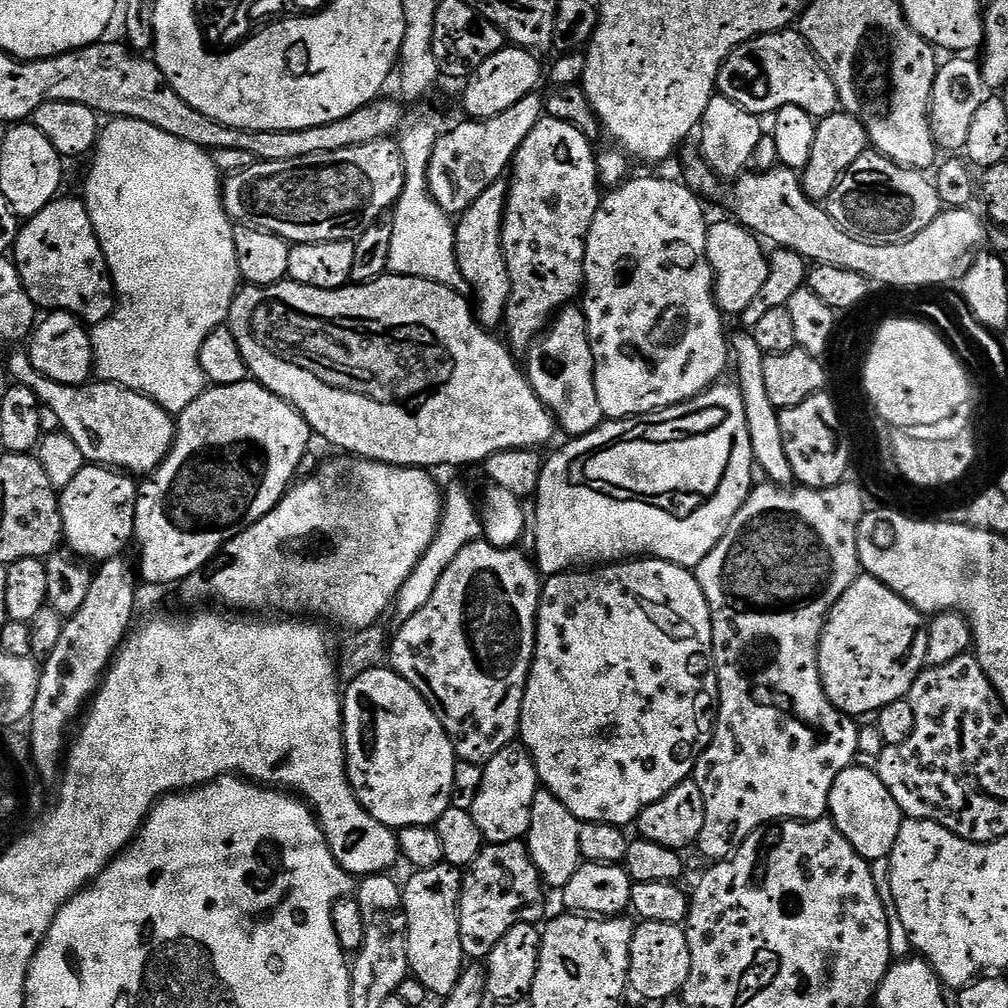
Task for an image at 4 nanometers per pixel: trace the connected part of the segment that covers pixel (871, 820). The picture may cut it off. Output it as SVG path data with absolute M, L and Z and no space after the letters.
M853 766L842 770L838 778L834 778L834 786L830 790L827 815L837 830L854 846L854 850L864 860L887 860L894 850L894 842L898 842L898 830L906 819L900 811L898 802L890 794L890 790L882 782L879 771Z

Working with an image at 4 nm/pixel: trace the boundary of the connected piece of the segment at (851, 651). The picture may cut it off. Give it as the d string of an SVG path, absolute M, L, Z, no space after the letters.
M860 575L850 590L838 598L824 624L824 633L820 639L820 677L832 705L845 716L861 718L871 717L881 708L890 706L890 702L905 699L928 664L928 625L925 613L894 594L894 590L887 588L876 575Z

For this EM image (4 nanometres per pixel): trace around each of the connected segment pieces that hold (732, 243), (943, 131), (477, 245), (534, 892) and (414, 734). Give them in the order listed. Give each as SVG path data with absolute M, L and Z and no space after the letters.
M720 220L717 224L715 221L709 227L706 252L712 274L716 277L716 301L721 312L739 314L760 296L760 291L766 286L770 260L760 249L762 244L755 232L749 232L743 224L729 220Z
M956 54L948 61L941 63L936 70L934 90L932 91L932 133L936 139L937 149L945 153L959 153L966 146L966 138L970 134L970 125L974 122L982 102L986 102L990 89L984 77L983 67L976 64L964 54Z
M501 178L483 192L465 212L459 213L456 226L456 257L462 278L466 278L474 297L474 311L483 328L496 330L505 323L508 299L512 293L510 270L502 250L502 222L508 205L509 181Z
M515 840L505 844L488 844L480 857L475 860L464 876L464 885L460 891L460 937L465 957L472 962L483 961L502 942L502 934L519 924L536 924L543 921L544 892L546 885L540 876L538 866L534 864L528 853L524 840Z
M388 666L366 670L366 674L347 681L342 692L342 699L344 702L344 757L348 760L348 784L352 787L352 793L356 795L357 802L378 822L382 822L393 830L409 828L410 826L422 826L423 824L435 825L438 817L452 803L454 766L458 759L452 745L452 737L448 735L447 730L442 726L442 722L436 717L436 711L427 704L418 690L414 690L414 686L410 686L410 682L406 682L406 678L402 678Z

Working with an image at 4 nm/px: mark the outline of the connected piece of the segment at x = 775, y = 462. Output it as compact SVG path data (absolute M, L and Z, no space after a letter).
M740 330L737 336L731 337L730 352L734 357L734 372L736 368L736 374L740 378L738 387L746 406L746 420L752 439L752 454L755 463L759 471L761 468L774 483L784 484L780 486L791 485L795 481L795 476L785 452L784 435L780 432L780 412L770 400L770 390L766 388L766 370L764 369L766 354L755 335L748 330Z

